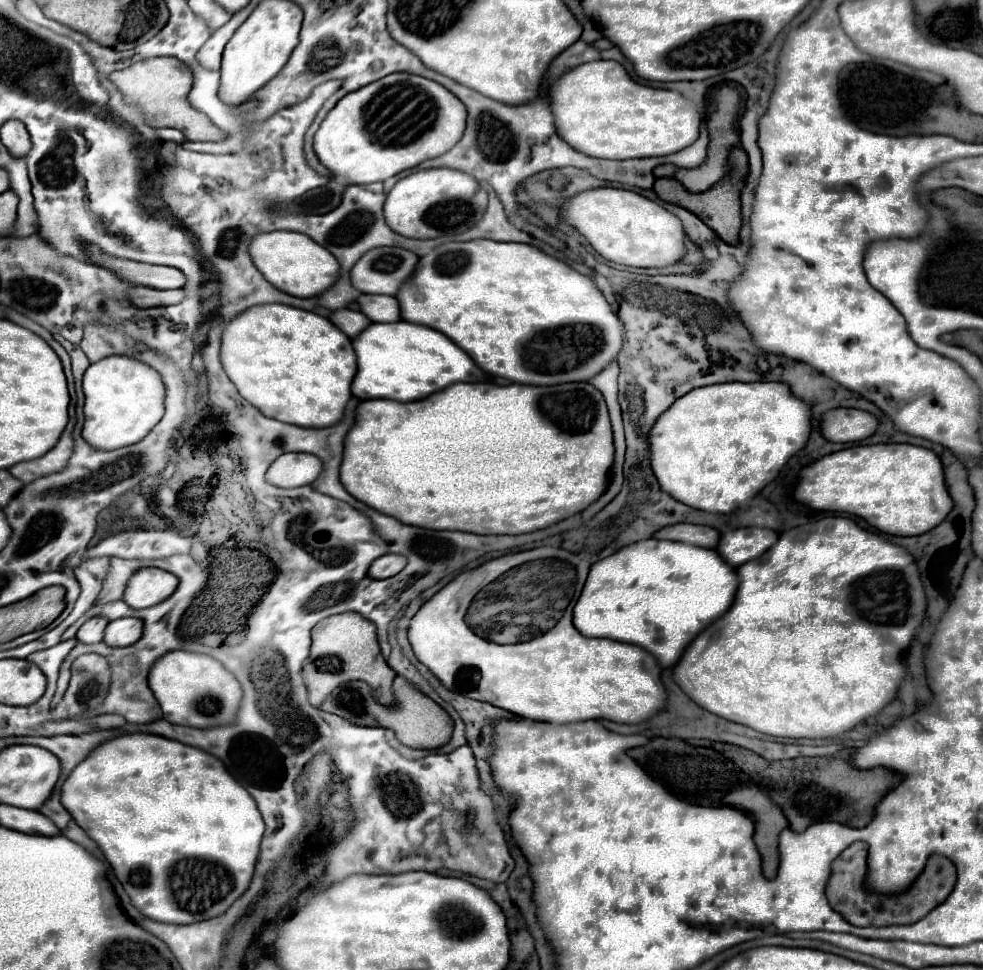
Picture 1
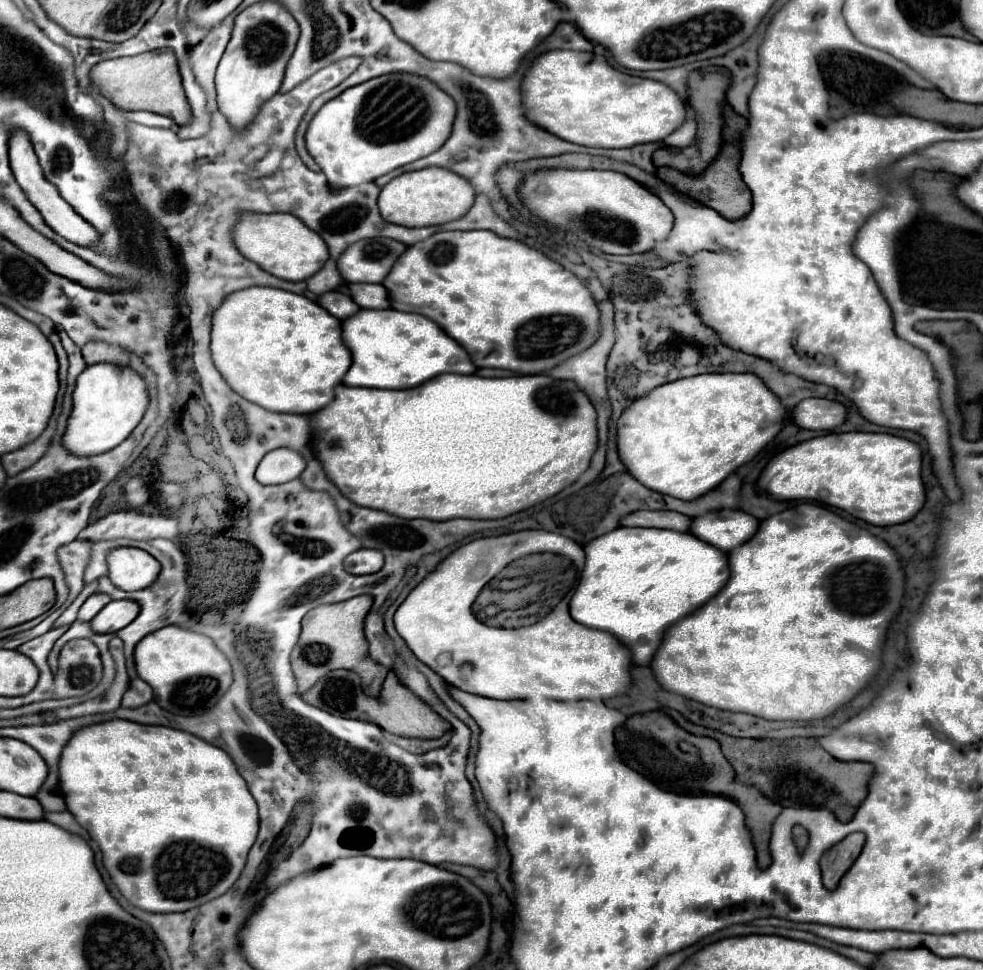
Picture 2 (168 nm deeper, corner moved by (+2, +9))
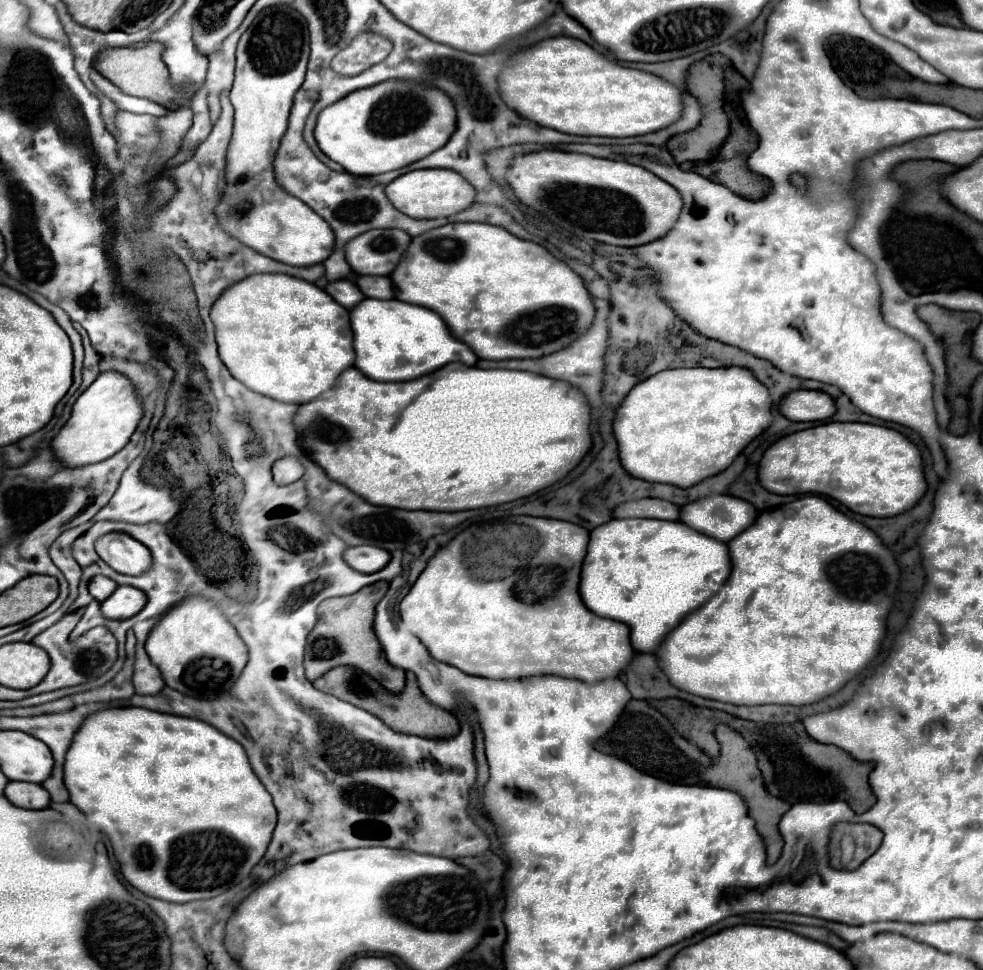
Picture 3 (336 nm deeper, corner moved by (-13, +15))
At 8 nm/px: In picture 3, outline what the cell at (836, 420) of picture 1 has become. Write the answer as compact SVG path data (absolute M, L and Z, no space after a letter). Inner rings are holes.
M798 390L782 400L780 410L786 418L796 422L822 422L836 414L836 402L826 392Z

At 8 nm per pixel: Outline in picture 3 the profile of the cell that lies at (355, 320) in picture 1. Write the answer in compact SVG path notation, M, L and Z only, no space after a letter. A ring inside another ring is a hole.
M340 280L340 282L332 282L326 286L326 292L344 308L354 308L356 304L360 304L366 296L360 292L360 288L356 284L352 284L350 280Z

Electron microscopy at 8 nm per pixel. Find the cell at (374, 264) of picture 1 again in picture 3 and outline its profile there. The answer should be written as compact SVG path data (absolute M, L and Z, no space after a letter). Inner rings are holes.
M368 230L348 242L346 260L360 276L390 276L410 242L404 230Z

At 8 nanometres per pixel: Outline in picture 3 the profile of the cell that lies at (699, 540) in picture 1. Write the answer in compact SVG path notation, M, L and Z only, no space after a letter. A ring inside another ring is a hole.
M658 498L634 500L628 504L620 504L614 510L614 518L658 518L658 520L678 520L680 508L672 502Z

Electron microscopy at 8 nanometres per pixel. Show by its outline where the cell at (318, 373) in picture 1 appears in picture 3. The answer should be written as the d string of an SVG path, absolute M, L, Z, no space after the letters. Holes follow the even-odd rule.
M286 274L248 276L220 296L220 300L212 306L210 316L216 326L220 360L232 376L246 388L280 402L306 404L308 400L318 398L320 394L332 390L338 376L356 362L348 310L336 304L336 300L332 300L332 296L328 296L322 288L300 278Z

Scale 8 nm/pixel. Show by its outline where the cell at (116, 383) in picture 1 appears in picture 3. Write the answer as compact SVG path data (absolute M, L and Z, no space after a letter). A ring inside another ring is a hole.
M114 370L100 372L100 376L90 384L90 388L86 388L82 396L76 400L72 416L54 438L52 448L58 460L64 460L64 464L100 462L108 456L114 456L128 444L142 416L144 416L142 400L136 394L134 384L120 372Z

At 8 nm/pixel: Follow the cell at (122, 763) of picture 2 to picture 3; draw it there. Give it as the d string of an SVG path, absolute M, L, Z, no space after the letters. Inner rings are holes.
M108 708L102 712L96 712L84 720L80 730L74 736L74 742L68 750L66 764L64 764L64 784L70 794L70 802L86 814L86 818L100 828L104 834L112 836L114 844L114 856L120 862L122 876L140 892L152 898L160 898L166 902L192 902L192 900L206 900L214 898L228 888L240 884L244 878L250 876L252 868L258 864L258 860L264 856L274 826L276 826L276 808L272 802L272 796L268 790L262 786L262 782L256 778L248 764L248 756L244 748L232 740L230 736L222 734L214 726L196 720L196 718L184 718L184 716L174 716L174 714L162 714L146 708Z

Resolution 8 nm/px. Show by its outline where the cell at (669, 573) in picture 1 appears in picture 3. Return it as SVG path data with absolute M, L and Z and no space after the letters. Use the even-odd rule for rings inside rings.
M614 518L590 532L580 596L590 612L628 624L636 652L656 654L664 636L722 588L730 570L728 546L682 522Z

